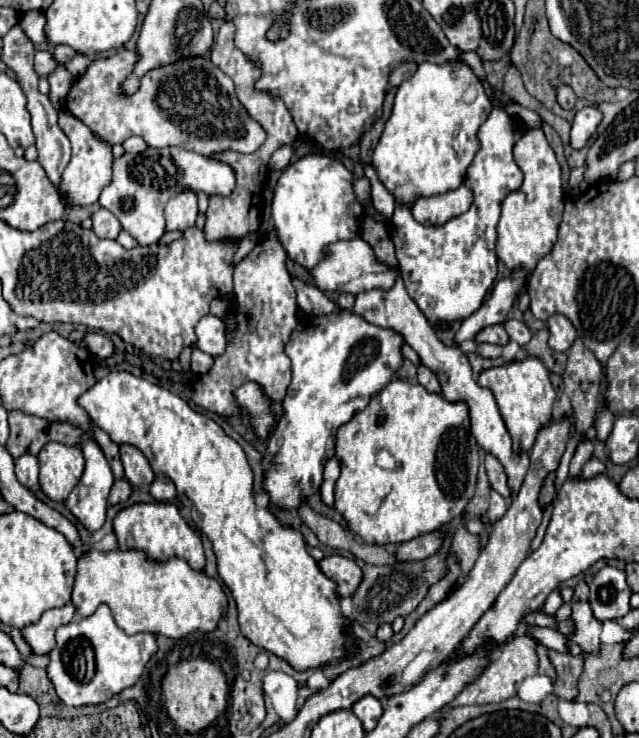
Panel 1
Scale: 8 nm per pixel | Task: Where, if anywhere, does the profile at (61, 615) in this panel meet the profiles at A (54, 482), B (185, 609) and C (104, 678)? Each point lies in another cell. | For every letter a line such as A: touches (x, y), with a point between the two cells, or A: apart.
A: apart
B: touches (74, 607)
C: touches (55, 635)

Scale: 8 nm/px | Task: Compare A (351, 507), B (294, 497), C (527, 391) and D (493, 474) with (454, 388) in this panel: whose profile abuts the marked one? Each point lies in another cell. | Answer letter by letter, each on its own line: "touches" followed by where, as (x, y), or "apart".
A: touches (468, 417)
B: touches (379, 325)
C: touches (501, 416)
D: touches (503, 470)

